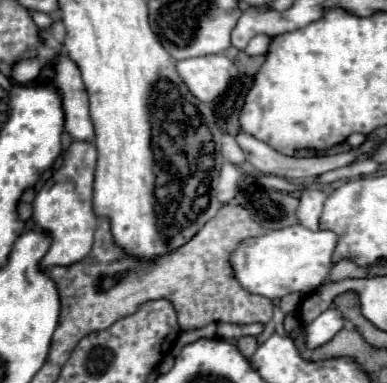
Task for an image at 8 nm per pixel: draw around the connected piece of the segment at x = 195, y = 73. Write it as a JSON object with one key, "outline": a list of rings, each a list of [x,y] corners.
{"outline":[[[222,53],[182,59],[176,69],[190,93],[204,103],[214,101],[235,78],[230,74],[232,61]]]}

